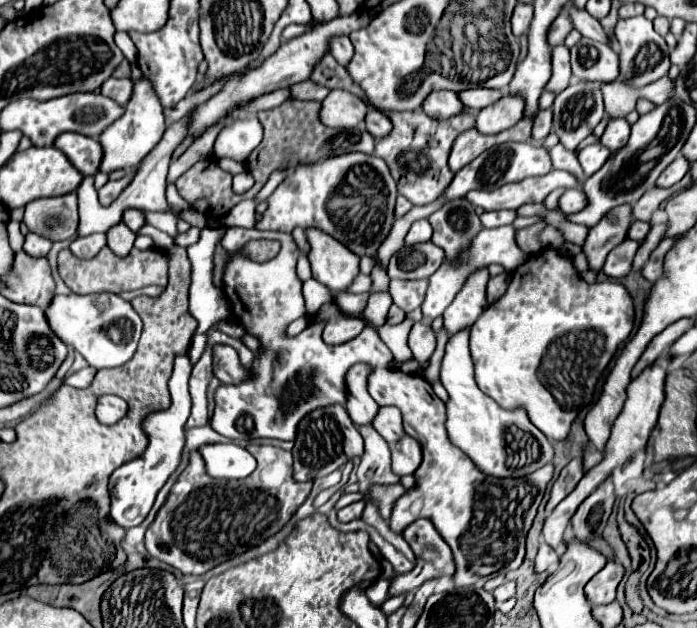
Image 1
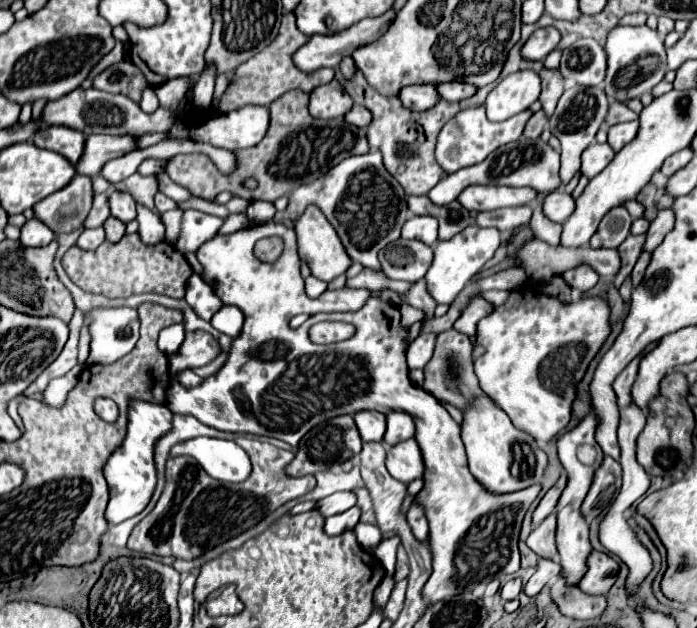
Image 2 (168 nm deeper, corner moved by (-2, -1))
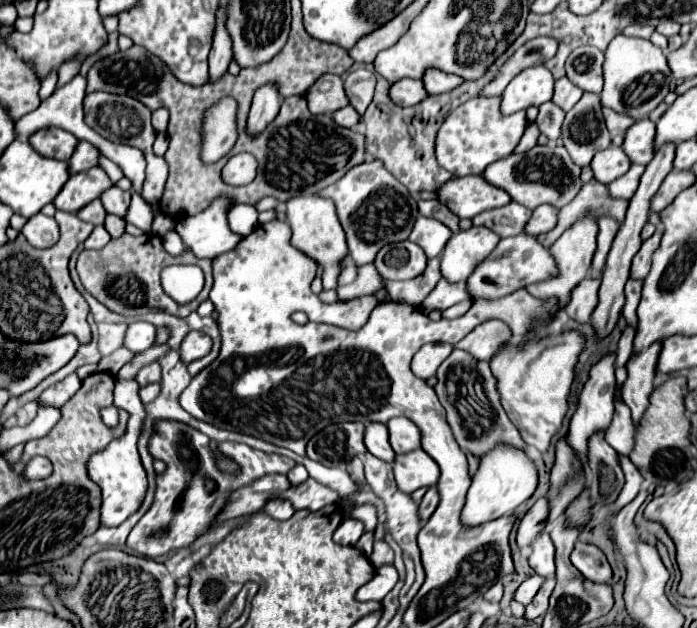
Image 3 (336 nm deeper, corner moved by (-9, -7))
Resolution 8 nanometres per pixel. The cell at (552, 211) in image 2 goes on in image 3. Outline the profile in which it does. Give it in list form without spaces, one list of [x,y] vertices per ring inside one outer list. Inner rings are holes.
[[[538,206],[532,218],[528,220],[528,226],[524,226],[524,232],[530,236],[538,236],[552,230],[556,224],[556,214],[558,214],[558,208],[554,206]]]

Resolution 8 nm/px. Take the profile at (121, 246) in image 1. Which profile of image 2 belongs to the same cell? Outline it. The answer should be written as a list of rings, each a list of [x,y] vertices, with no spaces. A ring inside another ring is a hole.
[[[109,218],[103,228],[107,232],[107,240],[113,242],[113,244],[117,240],[121,240],[121,236],[125,236],[125,224],[121,220],[117,220],[117,218]]]

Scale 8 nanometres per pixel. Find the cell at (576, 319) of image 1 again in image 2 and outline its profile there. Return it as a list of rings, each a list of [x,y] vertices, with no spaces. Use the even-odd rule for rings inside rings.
[[[529,280],[527,286],[509,292],[505,304],[481,318],[477,324],[475,344],[483,348],[483,354],[475,360],[475,374],[479,386],[489,394],[499,408],[507,412],[511,422],[531,434],[541,446],[553,440],[571,420],[573,402],[577,398],[577,384],[583,380],[591,360],[611,334],[611,306],[605,298],[577,298],[573,302],[561,302],[549,294],[539,292],[539,282]]]

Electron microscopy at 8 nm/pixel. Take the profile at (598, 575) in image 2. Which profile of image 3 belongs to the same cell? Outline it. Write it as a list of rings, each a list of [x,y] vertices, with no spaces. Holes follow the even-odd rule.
[[[576,542],[574,550],[570,554],[570,562],[574,568],[580,570],[580,574],[592,582],[610,582],[612,580],[612,570],[602,554],[600,548],[584,542]]]

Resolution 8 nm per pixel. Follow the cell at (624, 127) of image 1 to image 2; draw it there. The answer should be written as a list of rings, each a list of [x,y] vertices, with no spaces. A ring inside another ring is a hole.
[[[621,122],[621,124],[615,124],[609,128],[609,138],[607,138],[607,144],[619,152],[625,144],[629,144],[635,134],[637,134],[637,128],[639,128],[639,122]]]

